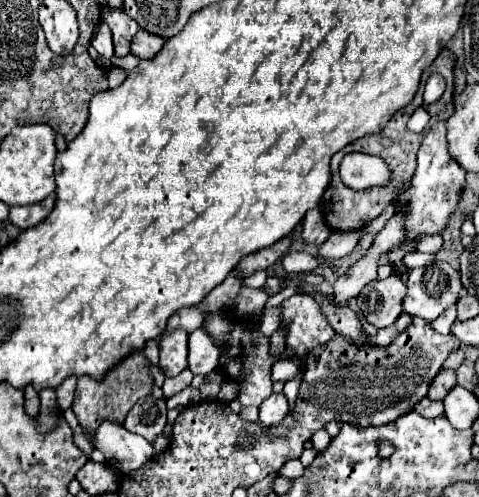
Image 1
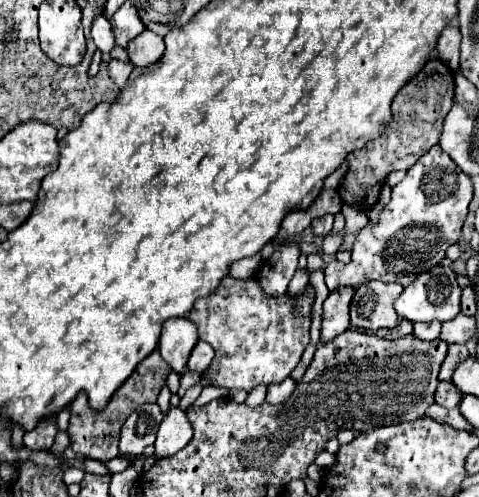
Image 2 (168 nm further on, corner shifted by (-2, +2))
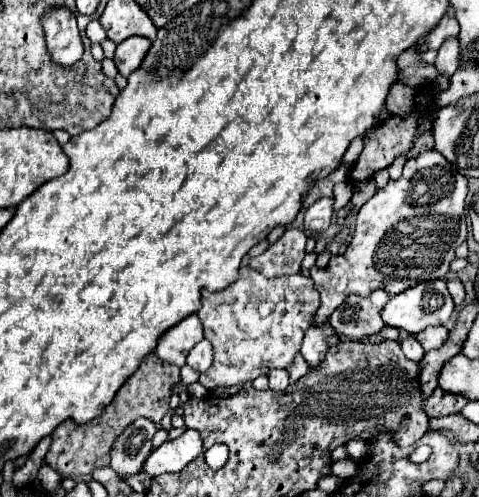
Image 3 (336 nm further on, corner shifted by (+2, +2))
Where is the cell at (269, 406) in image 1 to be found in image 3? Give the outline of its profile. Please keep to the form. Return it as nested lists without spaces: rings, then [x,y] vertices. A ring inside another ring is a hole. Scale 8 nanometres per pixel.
[[[270,370],[268,378],[272,390],[284,390],[288,386],[288,370]]]

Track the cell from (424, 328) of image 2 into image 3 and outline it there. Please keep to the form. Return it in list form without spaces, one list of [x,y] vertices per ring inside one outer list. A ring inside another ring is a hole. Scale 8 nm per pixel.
[[[410,334],[402,340],[402,352],[404,352],[406,360],[410,360],[410,362],[420,362],[422,356],[424,356],[424,350],[422,350],[422,346],[418,346],[418,342],[412,342],[412,340],[414,340],[414,338],[410,338]]]

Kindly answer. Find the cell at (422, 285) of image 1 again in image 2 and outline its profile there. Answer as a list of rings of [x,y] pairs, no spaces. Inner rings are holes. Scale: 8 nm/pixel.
[[[438,264],[432,270],[418,274],[418,278],[410,286],[406,286],[400,298],[394,302],[394,308],[400,318],[406,318],[410,322],[432,322],[432,320],[446,322],[460,312],[460,292],[462,288],[458,286],[454,270]]]

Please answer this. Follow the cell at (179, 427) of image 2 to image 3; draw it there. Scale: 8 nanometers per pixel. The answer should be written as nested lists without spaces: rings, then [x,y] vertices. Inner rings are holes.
[[[188,428],[182,436],[162,444],[160,448],[156,448],[152,452],[150,458],[146,460],[144,472],[150,474],[152,478],[156,478],[160,474],[168,474],[168,472],[180,472],[202,452],[204,452],[204,448],[202,448],[200,434],[196,430]]]

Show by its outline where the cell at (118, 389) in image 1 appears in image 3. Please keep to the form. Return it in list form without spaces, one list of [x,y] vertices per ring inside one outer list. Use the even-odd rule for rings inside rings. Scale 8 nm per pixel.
[[[148,354],[140,362],[140,368],[122,384],[122,388],[118,390],[114,400],[106,406],[106,410],[102,412],[100,418],[96,418],[88,424],[74,424],[72,420],[66,420],[52,432],[52,444],[50,444],[50,450],[44,458],[44,462],[50,468],[54,468],[62,478],[86,476],[86,474],[92,474],[92,470],[96,470],[96,468],[108,466],[114,440],[136,418],[144,416],[144,418],[150,418],[152,422],[160,424],[160,420],[170,410],[168,398],[172,396],[172,388],[176,384],[180,384],[180,368],[158,360],[154,354]]]

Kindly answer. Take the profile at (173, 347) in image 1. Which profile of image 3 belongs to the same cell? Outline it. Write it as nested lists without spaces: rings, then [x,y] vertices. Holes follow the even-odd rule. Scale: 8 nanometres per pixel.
[[[192,314],[192,316],[184,318],[182,322],[178,322],[170,332],[166,332],[160,338],[154,354],[164,362],[184,366],[188,352],[200,340],[202,340],[202,324],[200,324],[198,316]]]

